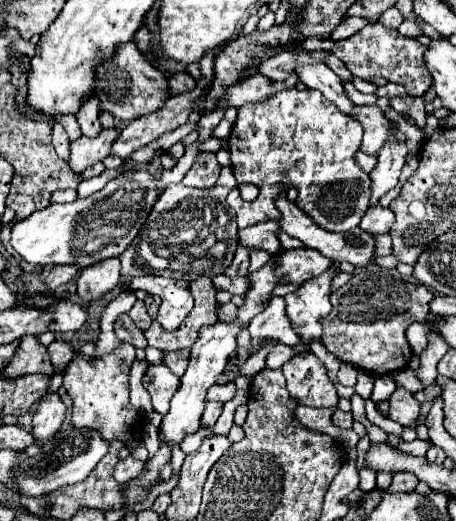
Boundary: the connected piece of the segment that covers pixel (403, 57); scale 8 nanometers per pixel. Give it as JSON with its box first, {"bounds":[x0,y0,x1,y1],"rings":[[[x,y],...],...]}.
{"bounds":[332,24,432,96],"rings":[[[368,24],[354,36],[336,42],[332,48],[332,54],[338,56],[354,76],[364,80],[370,80],[372,76],[382,76],[388,82],[404,84],[408,96],[422,96],[432,86],[432,78],[424,62],[424,52],[426,46],[422,46],[416,38],[402,36],[398,30],[386,28],[382,24]]]}

